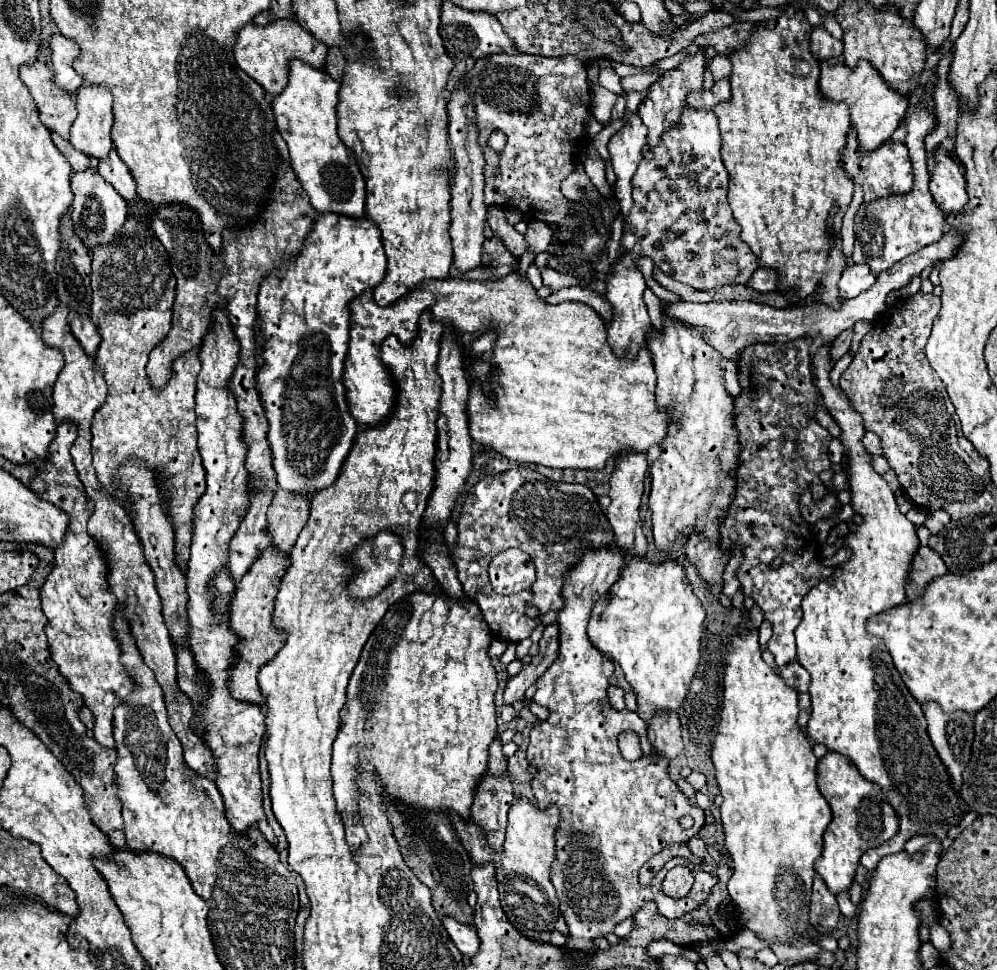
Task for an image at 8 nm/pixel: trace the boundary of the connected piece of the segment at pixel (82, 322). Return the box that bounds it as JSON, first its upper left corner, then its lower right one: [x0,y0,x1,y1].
[70,315,100,357]

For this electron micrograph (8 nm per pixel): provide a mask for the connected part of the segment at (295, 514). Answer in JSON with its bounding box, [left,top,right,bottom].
[268,489,310,555]

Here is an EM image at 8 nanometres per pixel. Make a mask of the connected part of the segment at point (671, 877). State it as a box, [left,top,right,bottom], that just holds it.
[662,865,694,899]

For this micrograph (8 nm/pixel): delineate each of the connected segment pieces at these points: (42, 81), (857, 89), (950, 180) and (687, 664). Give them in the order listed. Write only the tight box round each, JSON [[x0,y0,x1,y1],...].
[[20,61,76,139],[820,59,908,155],[930,151,968,217],[588,559,706,723]]

